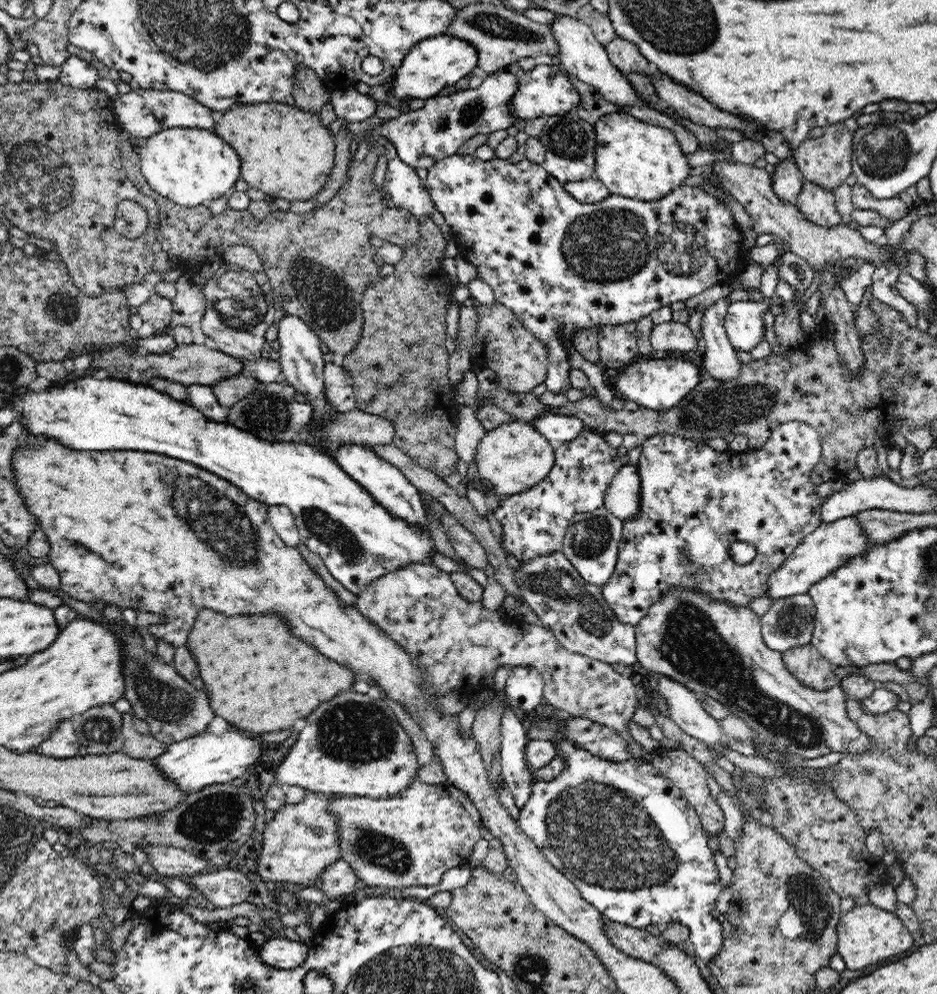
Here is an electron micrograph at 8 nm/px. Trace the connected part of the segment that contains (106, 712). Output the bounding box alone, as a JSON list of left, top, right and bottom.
[71,704,123,755]

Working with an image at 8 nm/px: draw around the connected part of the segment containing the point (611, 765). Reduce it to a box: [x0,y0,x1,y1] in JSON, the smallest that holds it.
[517,719,723,964]

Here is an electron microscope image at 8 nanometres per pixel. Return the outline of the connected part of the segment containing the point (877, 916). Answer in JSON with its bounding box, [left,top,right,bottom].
[837,901,915,970]

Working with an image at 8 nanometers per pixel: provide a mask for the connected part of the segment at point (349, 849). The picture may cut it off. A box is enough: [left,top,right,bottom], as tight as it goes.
[328,781,483,894]

